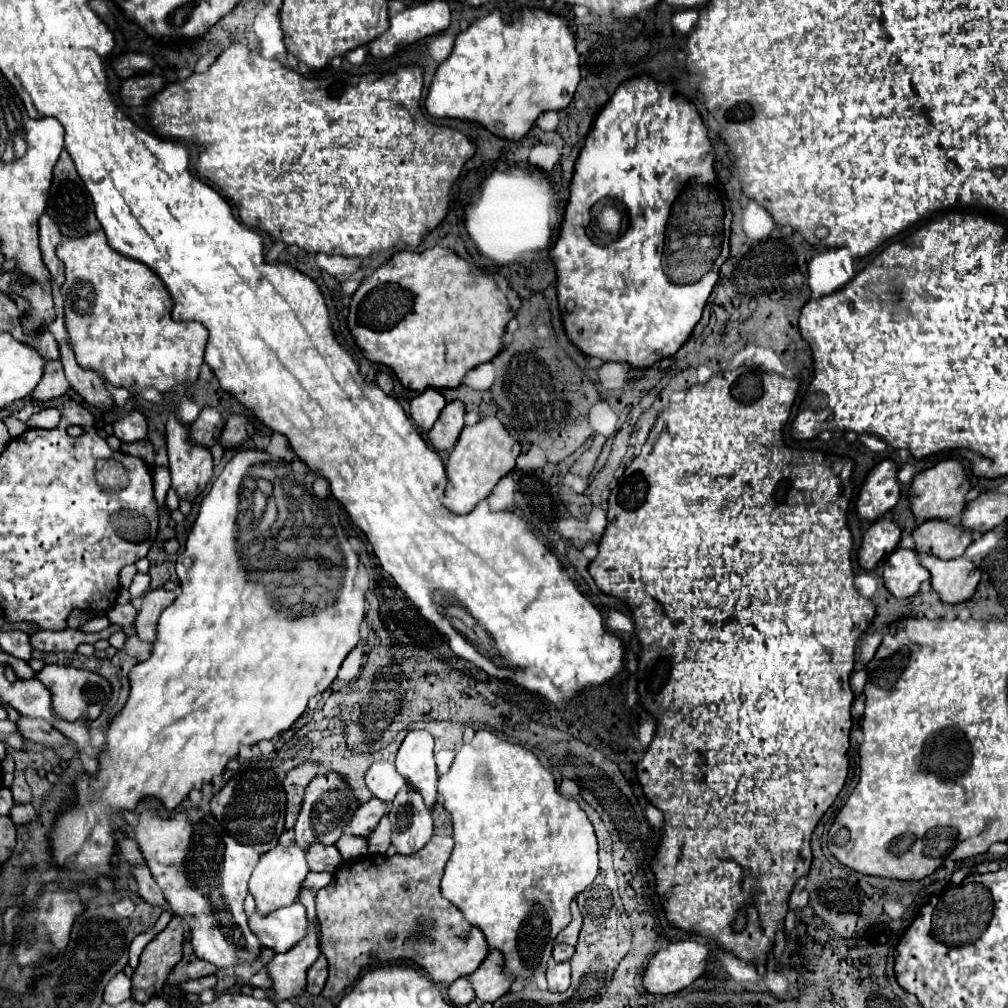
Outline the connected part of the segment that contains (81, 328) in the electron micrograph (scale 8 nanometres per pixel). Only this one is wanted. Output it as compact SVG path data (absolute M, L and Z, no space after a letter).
M96 231L82 239L66 239L58 245L58 259L66 267L66 283L60 287L64 297L64 319L70 335L70 345L76 353L76 361L84 369L92 369L114 387L124 387L136 397L142 389L154 387L160 393L172 391L176 385L192 383L198 379L204 363L204 349L208 343L208 331L196 323L180 323L172 319L172 297L152 269L144 263L128 259L114 251L104 231Z

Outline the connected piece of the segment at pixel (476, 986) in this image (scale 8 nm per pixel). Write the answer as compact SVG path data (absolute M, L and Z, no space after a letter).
M490 951L482 965L468 977L472 983L472 989L476 993L476 999L482 1003L500 999L512 985L512 977L502 975L502 953Z

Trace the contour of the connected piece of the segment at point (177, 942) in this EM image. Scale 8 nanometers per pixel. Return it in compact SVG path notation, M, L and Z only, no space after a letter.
M172 917L166 929L140 955L140 963L132 975L132 999L138 999L138 1003L146 1003L152 995L162 995L168 973L182 959L184 925L184 917Z

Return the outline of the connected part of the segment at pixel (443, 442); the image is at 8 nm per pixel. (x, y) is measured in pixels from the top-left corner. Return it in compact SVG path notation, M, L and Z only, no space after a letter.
M450 401L444 411L440 413L438 421L434 423L434 443L432 447L436 451L450 451L458 435L464 427L464 403L462 401Z

